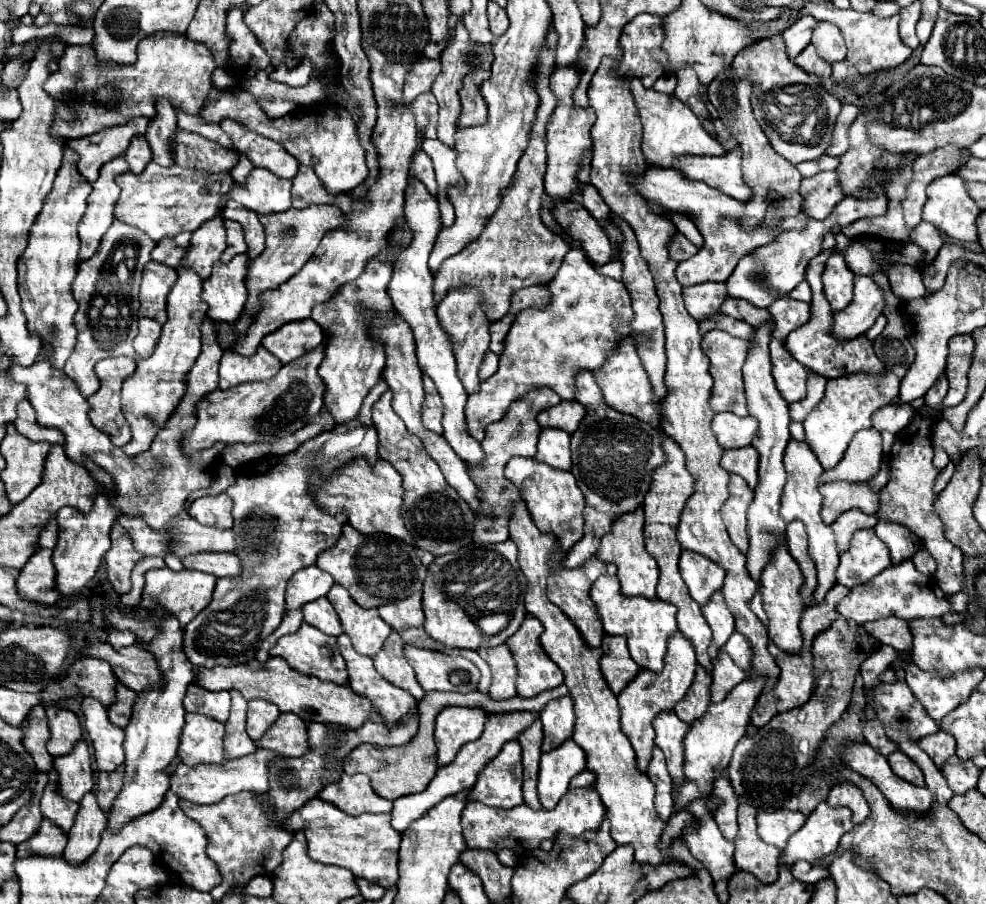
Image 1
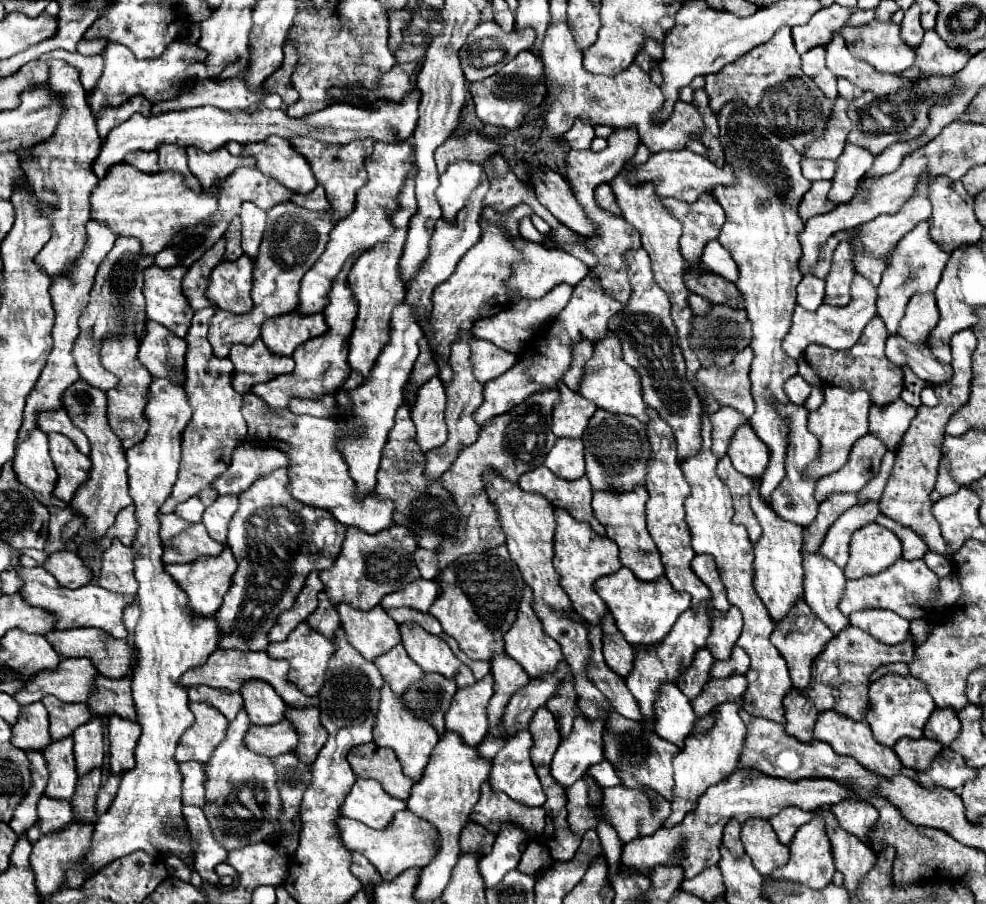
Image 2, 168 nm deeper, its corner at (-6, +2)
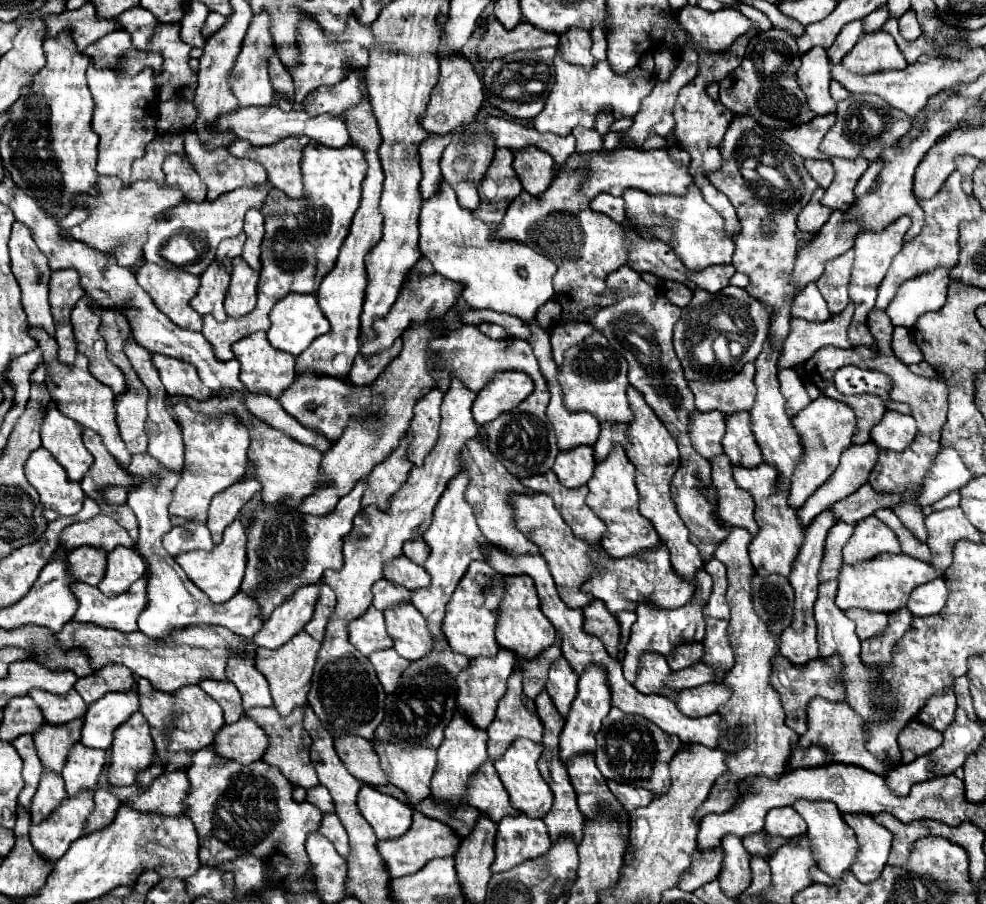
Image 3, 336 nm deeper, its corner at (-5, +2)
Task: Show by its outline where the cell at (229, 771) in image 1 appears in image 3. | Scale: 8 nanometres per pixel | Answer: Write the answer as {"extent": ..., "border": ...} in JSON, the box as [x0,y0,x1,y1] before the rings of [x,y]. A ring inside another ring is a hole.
{"extent":[108,770,188,816],"border":[[[172,770],[160,774],[150,786],[142,788],[140,784],[132,784],[126,788],[108,788],[120,804],[130,806],[138,812],[178,816],[182,814],[182,800],[188,796],[188,778],[184,770]]]}

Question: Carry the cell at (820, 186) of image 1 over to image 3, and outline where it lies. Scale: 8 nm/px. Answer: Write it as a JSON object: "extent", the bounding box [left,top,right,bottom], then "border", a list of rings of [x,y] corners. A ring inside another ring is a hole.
{"extent":[797,188,832,234],"border":[[[820,188],[820,190],[816,190],[812,199],[798,213],[797,227],[800,232],[816,234],[826,220],[828,220],[828,216],[830,216],[830,212],[832,212],[832,210],[828,210],[828,208],[818,210],[818,208],[822,208],[822,206],[820,206],[820,198],[822,198],[822,194],[824,194],[824,190],[822,190],[822,188]]]}

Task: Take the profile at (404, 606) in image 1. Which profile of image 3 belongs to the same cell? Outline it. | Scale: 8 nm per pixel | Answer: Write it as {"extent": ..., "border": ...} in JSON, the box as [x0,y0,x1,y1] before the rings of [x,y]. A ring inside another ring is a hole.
{"extent":[384,554,430,590],"border":[[[404,554],[384,564],[384,576],[392,578],[400,586],[406,586],[408,590],[416,590],[430,584],[430,576],[424,566],[412,562]]]}

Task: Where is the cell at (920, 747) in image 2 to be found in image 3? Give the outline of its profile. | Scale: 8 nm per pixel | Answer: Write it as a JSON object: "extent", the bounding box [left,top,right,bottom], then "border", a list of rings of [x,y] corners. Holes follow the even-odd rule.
{"extent":[898,718,942,764],"border":[[[914,718],[900,732],[898,744],[902,750],[902,762],[908,764],[908,762],[936,750],[942,744],[942,734],[938,730],[922,724],[918,718]]]}

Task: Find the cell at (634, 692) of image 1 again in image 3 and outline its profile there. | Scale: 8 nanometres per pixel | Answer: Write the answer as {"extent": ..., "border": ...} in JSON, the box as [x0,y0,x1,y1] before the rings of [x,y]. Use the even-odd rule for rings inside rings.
{"extent":[622,568,712,682],"border":[[[700,568],[696,572],[696,592],[694,596],[688,600],[688,604],[684,604],[684,608],[674,608],[674,610],[664,610],[664,608],[654,608],[650,602],[640,604],[640,608],[636,608],[638,620],[632,626],[630,632],[630,640],[626,644],[626,656],[622,660],[624,666],[624,676],[628,678],[628,682],[636,680],[636,668],[640,662],[640,656],[644,652],[660,652],[664,656],[668,656],[676,646],[686,644],[686,642],[702,642],[704,638],[704,616],[702,616],[702,608],[708,602],[712,592],[712,578],[708,572],[704,572],[704,568]]]}

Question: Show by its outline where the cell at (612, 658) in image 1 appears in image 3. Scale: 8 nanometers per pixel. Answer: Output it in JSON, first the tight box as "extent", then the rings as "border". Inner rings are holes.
{"extent":[582,600,620,658],"border":[[[592,600],[592,604],[586,604],[582,612],[584,612],[584,630],[592,636],[598,636],[606,646],[608,654],[616,658],[618,644],[620,644],[620,638],[618,638],[620,628],[616,618],[606,610],[604,602],[600,600]]]}

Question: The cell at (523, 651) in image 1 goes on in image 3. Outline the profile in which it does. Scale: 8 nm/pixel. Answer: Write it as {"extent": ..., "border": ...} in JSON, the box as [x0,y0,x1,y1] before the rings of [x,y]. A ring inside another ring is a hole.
{"extent":[496,576,556,660],"border":[[[506,576],[504,586],[504,598],[500,602],[498,622],[496,622],[496,640],[500,646],[516,652],[524,660],[536,658],[542,650],[546,650],[552,640],[556,638],[556,630],[552,628],[552,622],[542,614],[536,588],[530,576]]]}

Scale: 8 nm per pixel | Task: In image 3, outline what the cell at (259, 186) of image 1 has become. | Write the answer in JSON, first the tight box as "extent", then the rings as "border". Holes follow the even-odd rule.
{"extent":[144,184,270,276],"border":[[[264,184],[264,188],[238,188],[238,190],[232,190],[228,194],[222,194],[214,202],[208,202],[208,200],[206,202],[180,202],[176,208],[170,208],[158,220],[154,220],[152,228],[148,228],[148,240],[144,244],[146,262],[158,264],[158,266],[162,266],[166,270],[174,270],[174,264],[170,264],[166,258],[162,258],[160,250],[170,240],[170,236],[184,234],[192,242],[192,246],[198,250],[198,258],[194,262],[190,262],[190,264],[178,266],[178,270],[190,272],[194,276],[200,276],[212,264],[220,240],[238,236],[242,232],[242,218],[244,218],[246,210],[250,210],[250,208],[260,210],[268,190],[270,190],[270,184]]]}

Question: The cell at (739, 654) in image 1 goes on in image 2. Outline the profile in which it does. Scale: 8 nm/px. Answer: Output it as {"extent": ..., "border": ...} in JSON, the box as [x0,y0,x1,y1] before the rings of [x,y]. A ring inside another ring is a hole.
{"extent":[713,646,749,678],"border":[[[733,646],[731,658],[727,662],[717,662],[717,664],[719,666],[713,666],[713,678],[745,674],[749,670],[749,656],[741,646]]]}

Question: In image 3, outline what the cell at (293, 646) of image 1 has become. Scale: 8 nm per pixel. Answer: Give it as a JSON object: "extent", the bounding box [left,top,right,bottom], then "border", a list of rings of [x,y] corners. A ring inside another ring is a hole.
{"extent":[256,630,320,716],"border":[[[304,630],[298,632],[298,636],[294,636],[290,642],[286,642],[284,646],[280,646],[276,650],[258,648],[256,668],[264,674],[264,678],[270,684],[274,708],[278,710],[280,716],[288,716],[296,706],[306,704],[306,694],[310,688],[310,678],[312,678],[312,670],[314,670],[318,650],[320,650],[320,642],[312,640],[312,636],[308,636]]]}

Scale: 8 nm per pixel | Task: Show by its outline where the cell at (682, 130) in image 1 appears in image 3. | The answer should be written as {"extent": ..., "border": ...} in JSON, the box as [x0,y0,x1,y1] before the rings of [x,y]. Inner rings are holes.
{"extent":[534,56,656,136],"border":[[[556,56],[556,84],[546,100],[544,110],[534,118],[534,128],[538,132],[552,132],[558,136],[568,136],[576,126],[594,128],[596,114],[602,110],[602,106],[612,106],[612,112],[616,118],[634,116],[640,110],[642,98],[646,98],[656,78],[648,72],[644,72],[640,66],[632,68],[626,76],[614,74],[608,62],[596,64],[592,72],[584,72],[584,68],[576,68],[572,64],[564,64],[562,56]]]}

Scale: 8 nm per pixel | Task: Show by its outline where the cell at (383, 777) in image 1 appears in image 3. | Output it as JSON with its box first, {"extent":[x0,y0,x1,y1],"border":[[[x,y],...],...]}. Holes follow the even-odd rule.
{"extent":[334,734,388,784],"border":[[[346,734],[334,740],[334,748],[354,778],[366,784],[388,784],[388,776],[382,772],[370,740]]]}

